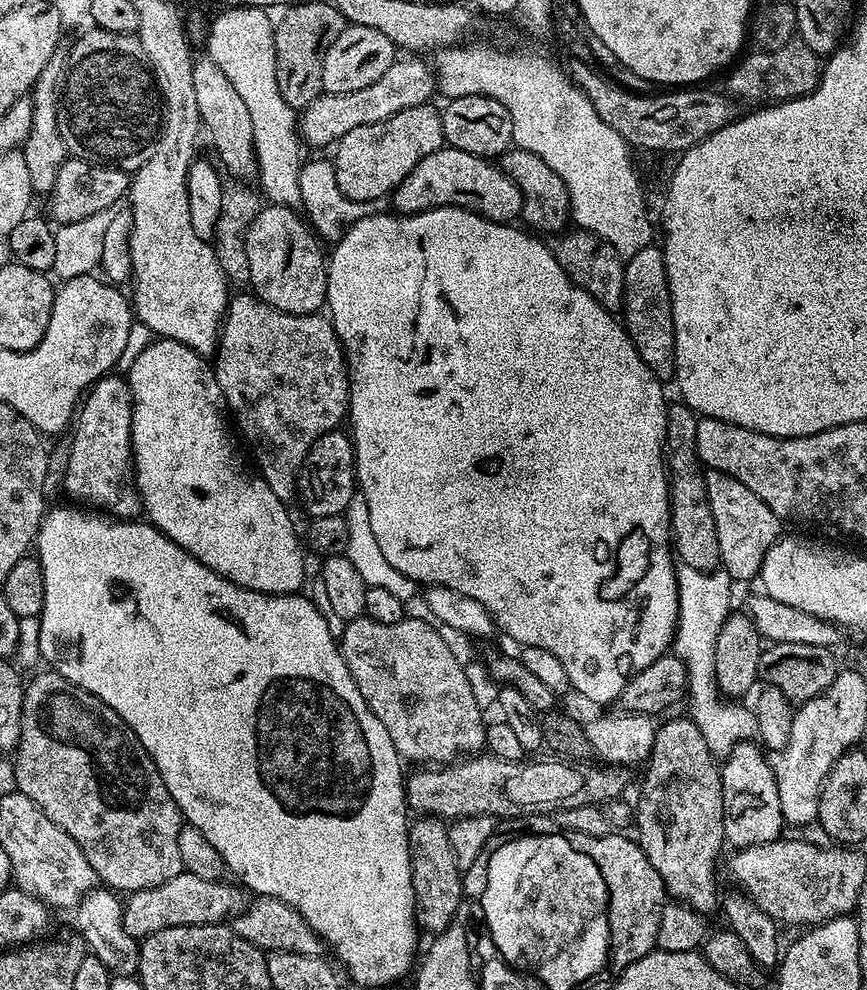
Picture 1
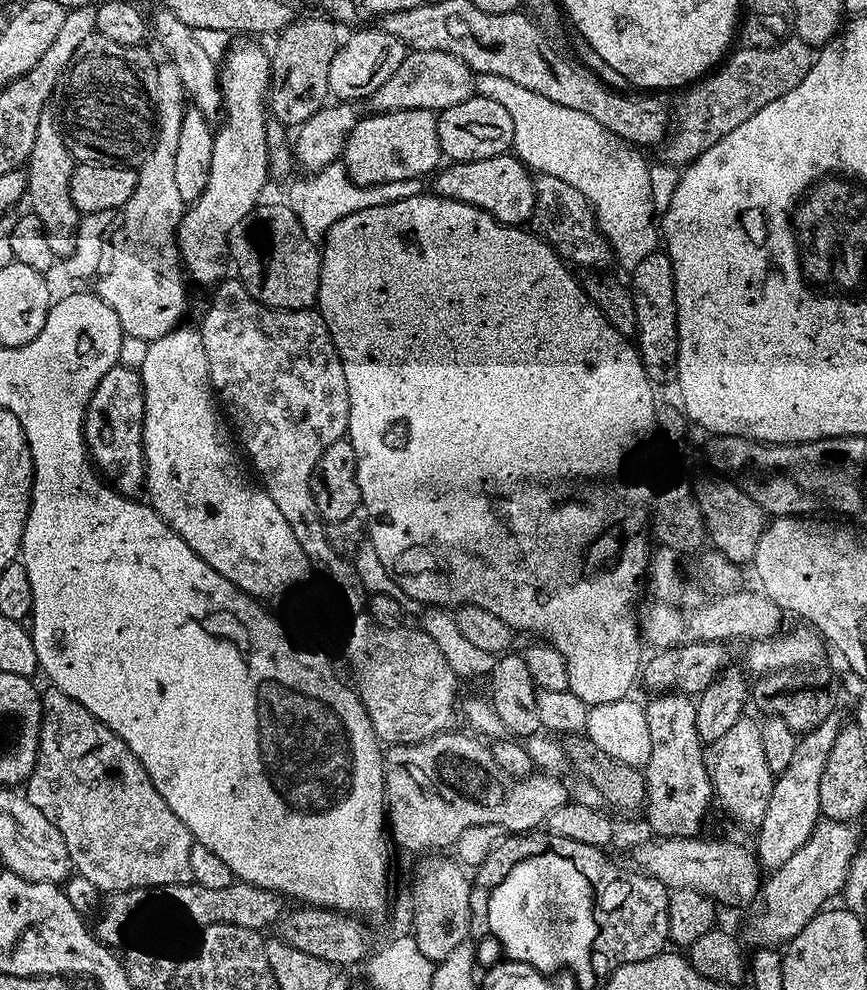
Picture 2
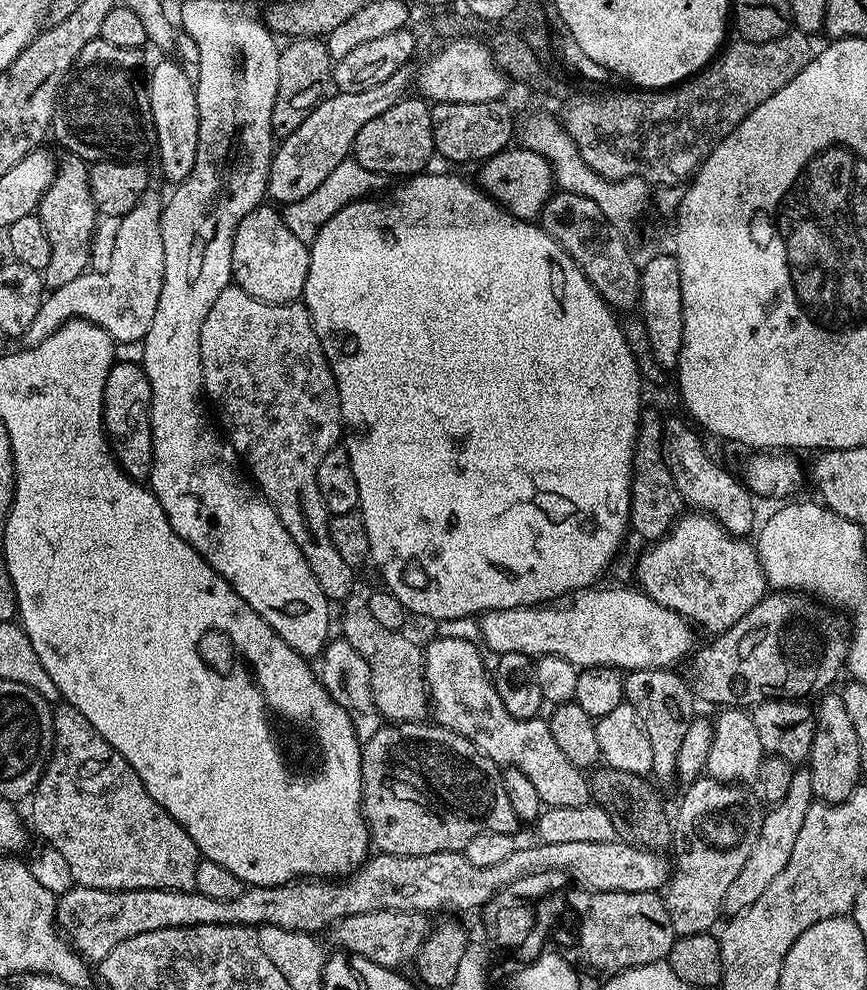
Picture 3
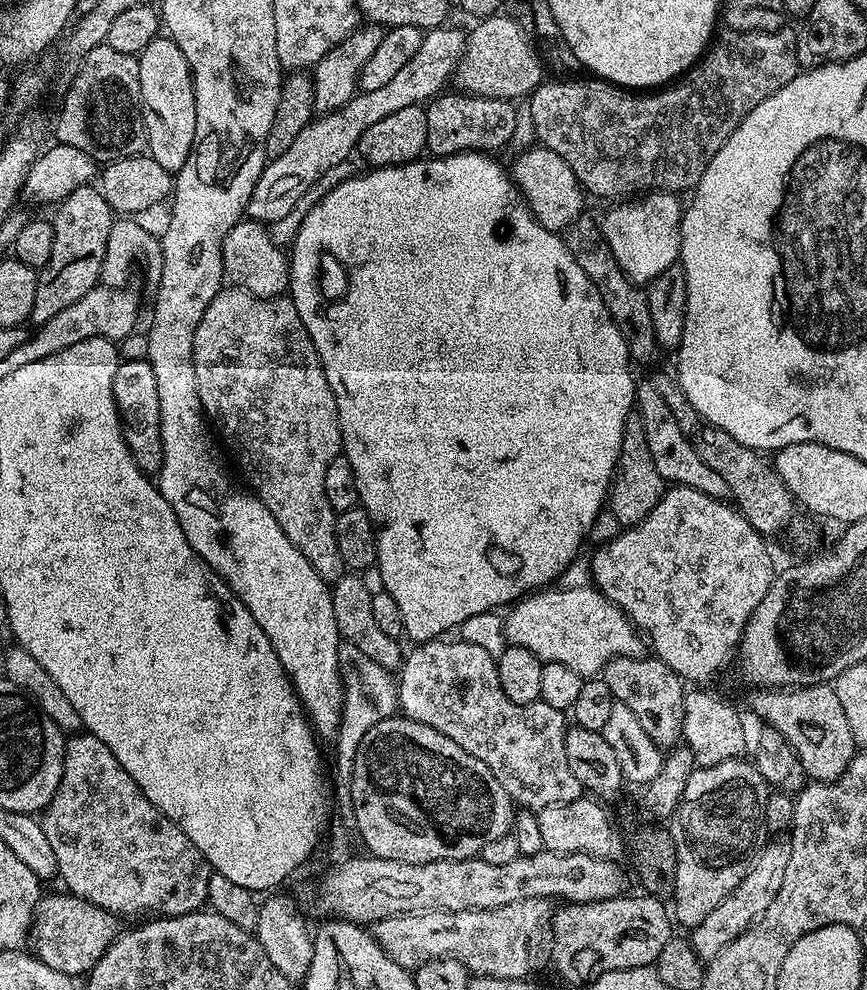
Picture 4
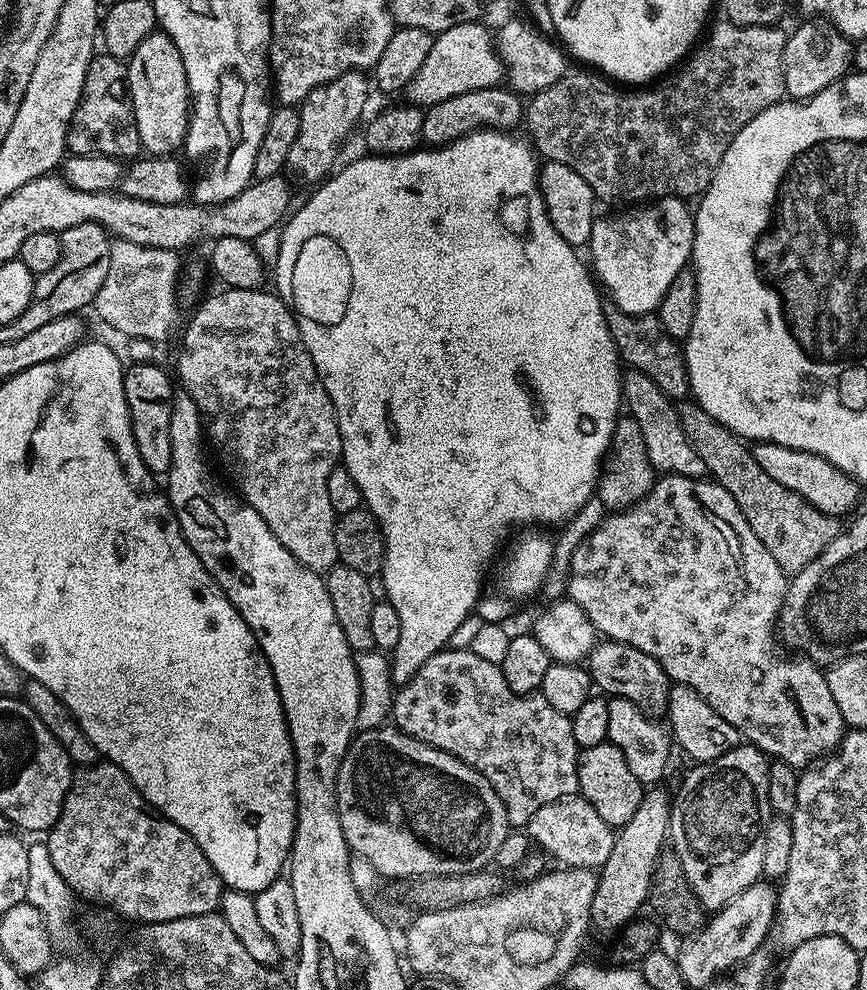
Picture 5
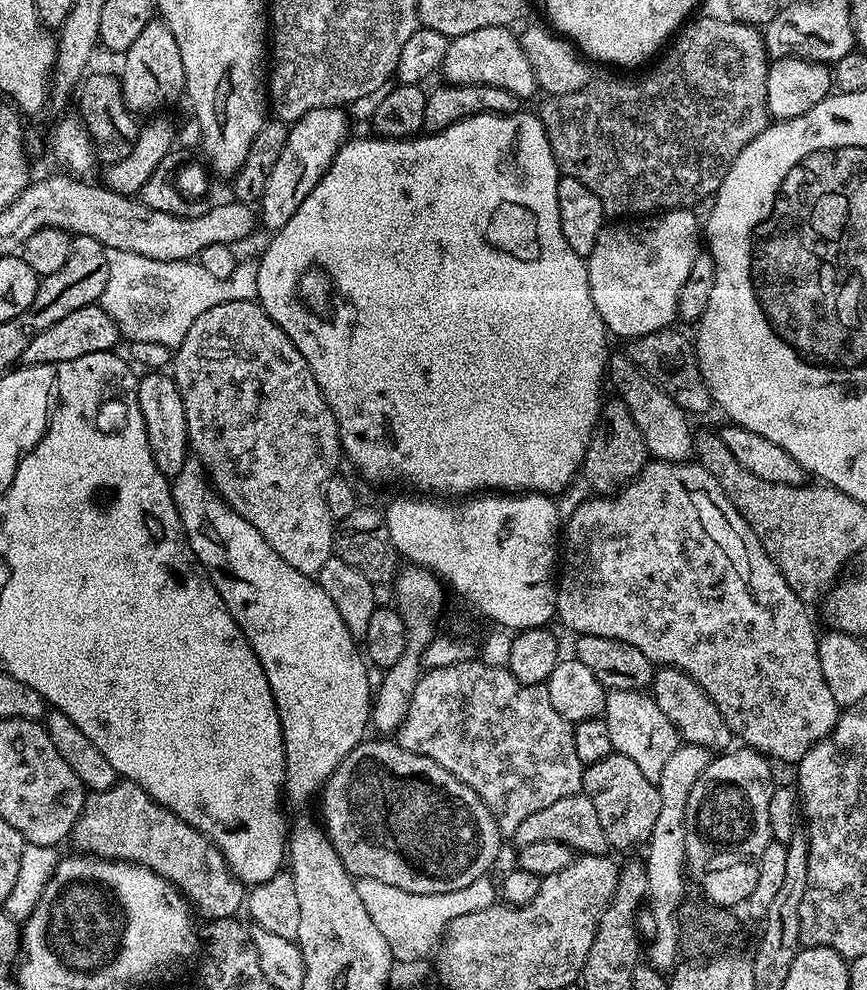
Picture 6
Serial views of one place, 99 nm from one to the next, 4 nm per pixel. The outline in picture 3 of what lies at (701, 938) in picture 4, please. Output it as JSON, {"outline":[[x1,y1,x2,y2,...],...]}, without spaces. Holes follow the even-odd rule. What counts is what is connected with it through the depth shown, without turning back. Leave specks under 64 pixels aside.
{"outline":[[800,766,793,771,790,790,786,793,786,798,782,802,771,805,764,813,762,830,758,830,758,838,750,850,750,858,746,858,746,866,730,882,730,887,726,890,724,899,724,912,735,914,754,906,758,898,762,898,762,893,782,874,786,862,790,862,790,854,794,851,794,841,798,839,798,830,802,830,802,821,806,818,806,810,814,803,812,794,812,783,807,767]]}

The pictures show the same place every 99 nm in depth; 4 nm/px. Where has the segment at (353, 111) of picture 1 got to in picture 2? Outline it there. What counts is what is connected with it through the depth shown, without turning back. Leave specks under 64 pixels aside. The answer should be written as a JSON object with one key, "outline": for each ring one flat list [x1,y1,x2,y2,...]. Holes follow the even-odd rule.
{"outline":[[418,50,409,51,402,58,402,66,374,90,372,96,367,97,366,104,369,104,373,113,378,112,397,112,398,110,430,110,439,113,450,106,458,106,458,102,467,100,474,92,474,73,468,65,463,64,454,54,446,54,442,50]]}

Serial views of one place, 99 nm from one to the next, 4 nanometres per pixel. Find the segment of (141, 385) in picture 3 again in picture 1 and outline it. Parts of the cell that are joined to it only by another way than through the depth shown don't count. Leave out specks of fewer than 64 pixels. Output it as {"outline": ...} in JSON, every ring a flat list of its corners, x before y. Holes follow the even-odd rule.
{"outline":[[120,374,101,376,88,389,74,416,76,437,72,440,72,449,68,452,68,460,63,465,65,478,63,491,73,496,73,501,84,506,91,506,118,520,134,520,141,515,140,492,134,483,132,462,132,391,127,379]]}

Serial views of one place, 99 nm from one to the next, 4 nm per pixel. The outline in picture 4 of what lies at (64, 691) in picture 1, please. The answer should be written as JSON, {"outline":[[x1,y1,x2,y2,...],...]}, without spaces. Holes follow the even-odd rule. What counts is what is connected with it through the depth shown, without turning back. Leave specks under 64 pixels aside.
{"outline":[[76,734,65,743,62,782,58,782,58,790,39,817,39,821,42,830,45,831,47,841,50,842,51,849,54,850,54,857,57,858,56,871,59,878,64,879,64,884,68,887,65,889,71,895,82,898,102,910,114,913,117,918,136,916,139,912,152,912,148,914,159,914,161,917,181,916,199,912,208,903,206,886,210,884,213,871,208,867,207,858,198,850,198,846,194,846,194,842,190,842,190,838,186,838,186,834,177,824,170,818,166,818,166,814,162,814,159,808,150,802,150,798,146,798,146,794,142,794,142,790,138,790,134,778,130,778,130,774,126,774,126,770,118,762,118,758,114,758,114,754,110,754,110,746,106,746,106,742,102,742,96,736]]}

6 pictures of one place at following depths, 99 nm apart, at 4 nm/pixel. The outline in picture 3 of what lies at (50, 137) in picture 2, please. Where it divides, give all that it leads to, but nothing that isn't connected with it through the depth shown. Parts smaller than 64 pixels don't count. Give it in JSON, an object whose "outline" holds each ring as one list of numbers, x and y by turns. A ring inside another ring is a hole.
{"outline":[[71,154,59,157,54,182,50,182,46,194,42,194,38,215,42,226,46,226,47,236,50,237,50,262,42,270,44,287,51,290,66,286,66,282,71,282,83,272,89,271,88,260,93,259,92,242,98,213,92,197,89,161]]}

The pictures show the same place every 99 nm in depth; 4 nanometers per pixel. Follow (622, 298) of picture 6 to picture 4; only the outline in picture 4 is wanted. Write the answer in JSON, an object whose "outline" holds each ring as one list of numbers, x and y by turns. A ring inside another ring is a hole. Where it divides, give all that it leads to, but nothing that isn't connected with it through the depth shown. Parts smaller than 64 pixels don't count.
{"outline":[[651,190,635,198,616,202,602,219,602,231,608,248,621,272,637,286,647,285,680,258,681,197,674,192]]}

